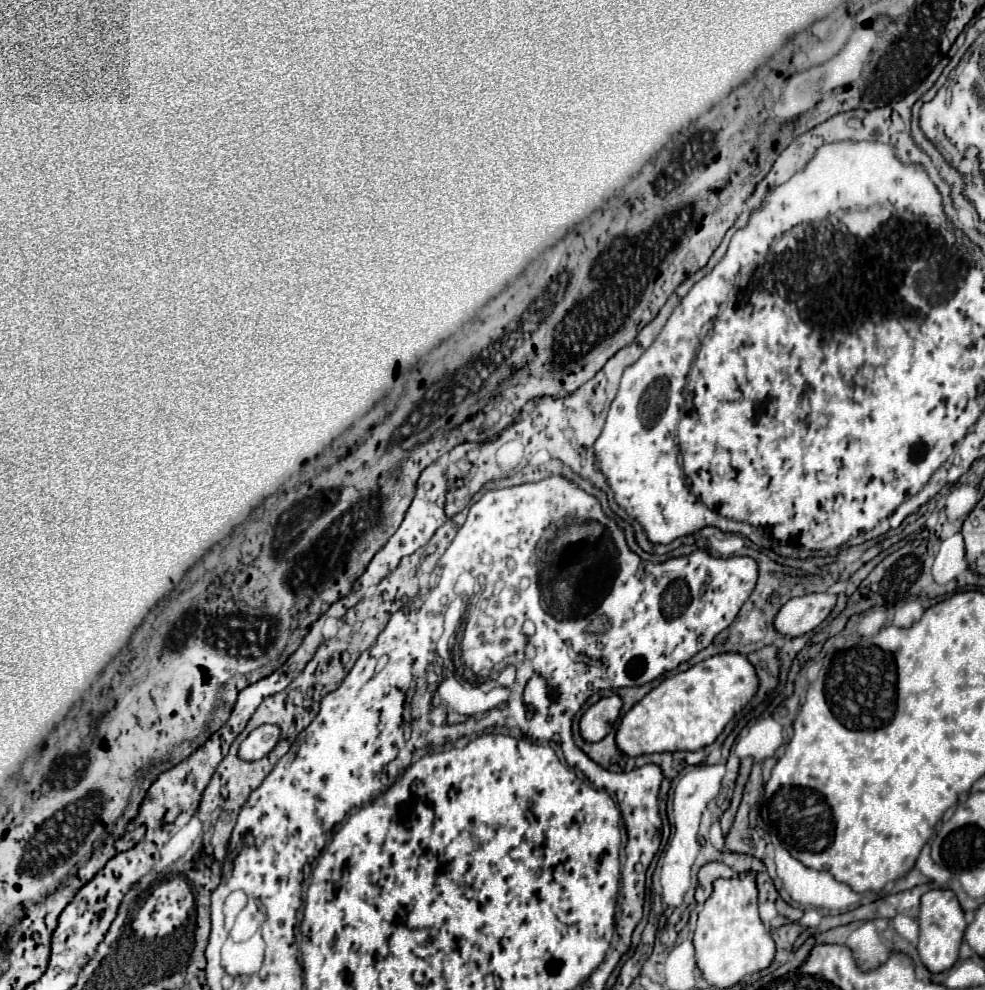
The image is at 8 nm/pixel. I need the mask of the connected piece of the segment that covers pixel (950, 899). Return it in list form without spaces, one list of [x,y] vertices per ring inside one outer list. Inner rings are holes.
[[[930,890],[922,896],[922,908],[918,914],[918,924],[920,924],[920,940],[918,940],[918,954],[922,964],[930,972],[942,972],[948,970],[956,960],[958,960],[958,948],[964,938],[964,928],[966,928],[966,918],[960,908],[960,902],[952,890]]]

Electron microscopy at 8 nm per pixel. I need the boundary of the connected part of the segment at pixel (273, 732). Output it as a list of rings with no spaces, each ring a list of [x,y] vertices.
[[[264,724],[258,726],[256,730],[252,730],[246,740],[240,744],[238,748],[238,758],[252,762],[252,760],[260,760],[264,758],[278,742],[280,738],[280,728],[272,726],[272,724]]]

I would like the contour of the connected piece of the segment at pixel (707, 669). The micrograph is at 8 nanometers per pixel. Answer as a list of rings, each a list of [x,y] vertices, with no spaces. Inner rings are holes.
[[[728,652],[706,658],[684,672],[668,676],[636,702],[620,720],[616,744],[632,758],[654,752],[700,750],[712,744],[732,716],[752,700],[756,686],[754,666],[744,654]]]

